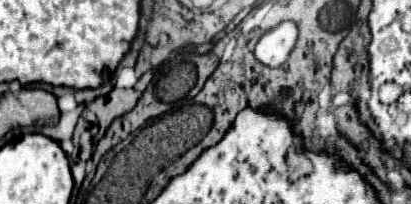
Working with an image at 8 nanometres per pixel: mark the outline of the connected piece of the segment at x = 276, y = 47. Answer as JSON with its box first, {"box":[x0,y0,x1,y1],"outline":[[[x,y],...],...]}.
{"box":[255,21,297,67],"outline":[[[285,21],[261,37],[261,41],[255,47],[255,57],[261,63],[267,63],[269,67],[279,67],[293,49],[295,39],[297,39],[295,25],[291,21]]]}

